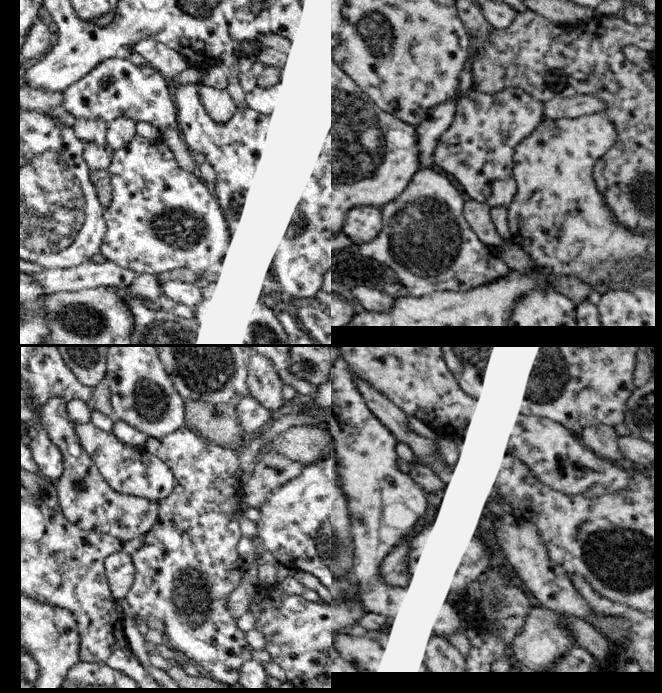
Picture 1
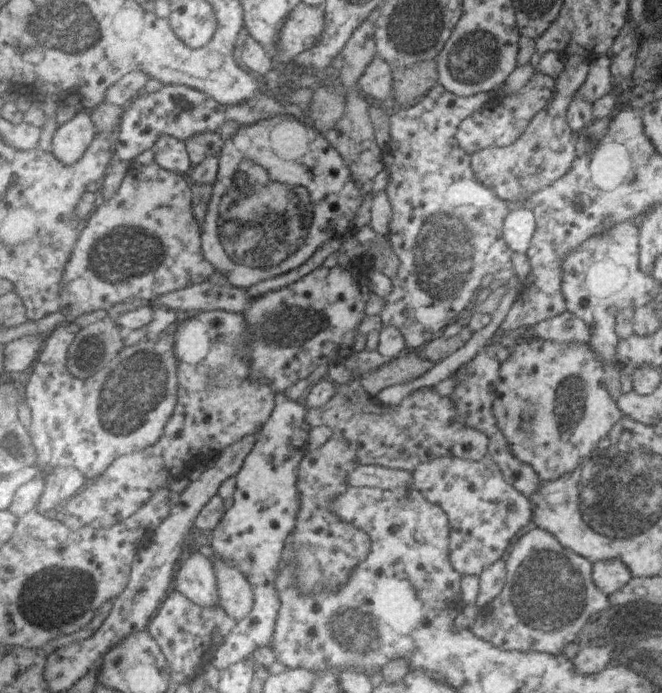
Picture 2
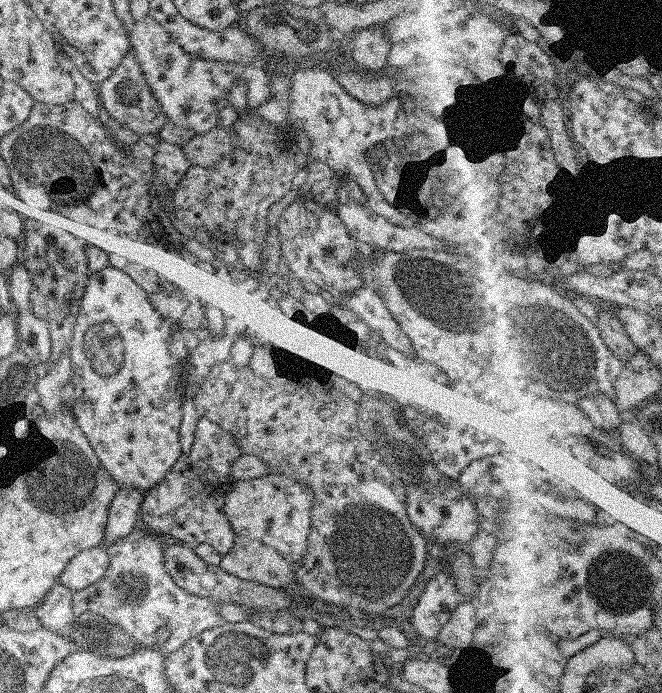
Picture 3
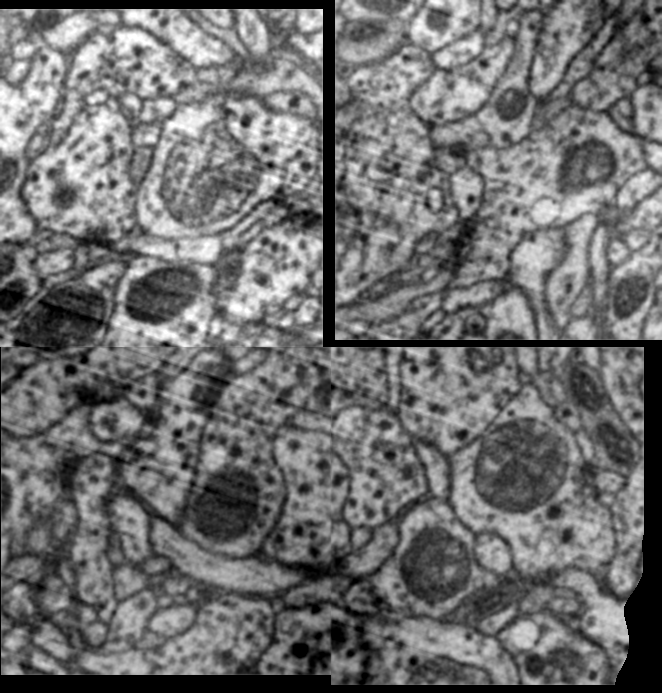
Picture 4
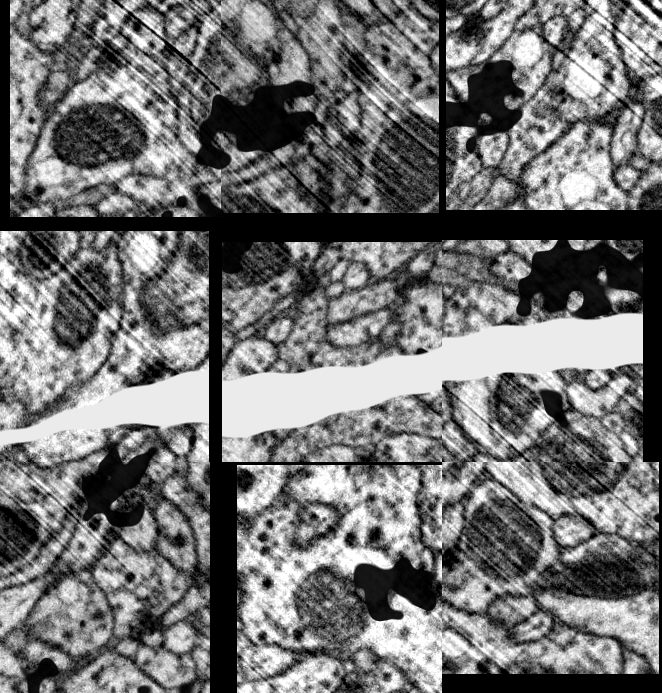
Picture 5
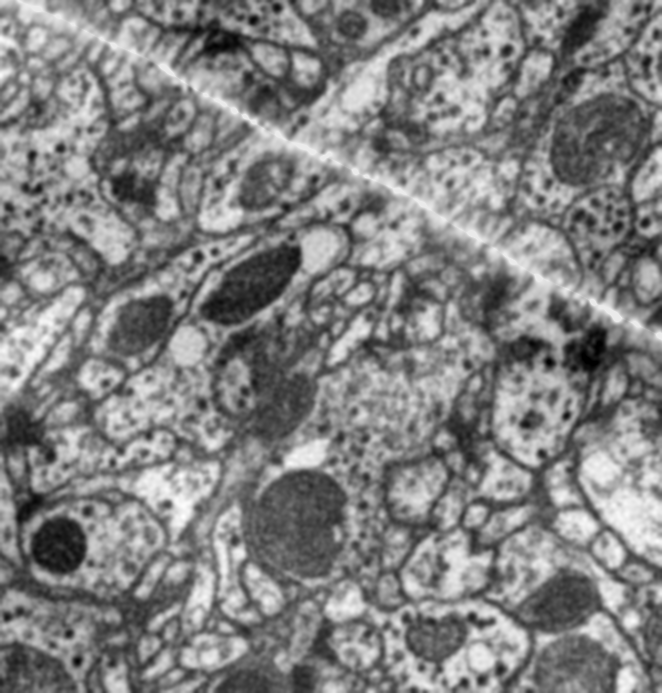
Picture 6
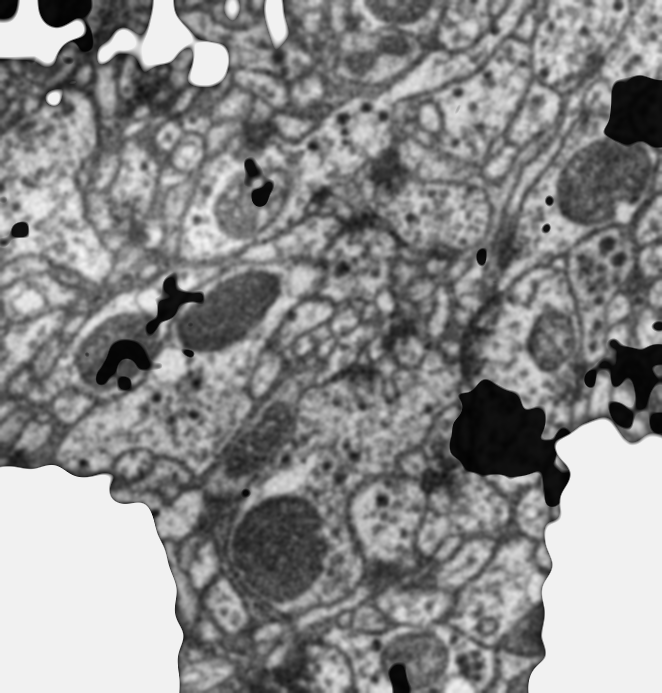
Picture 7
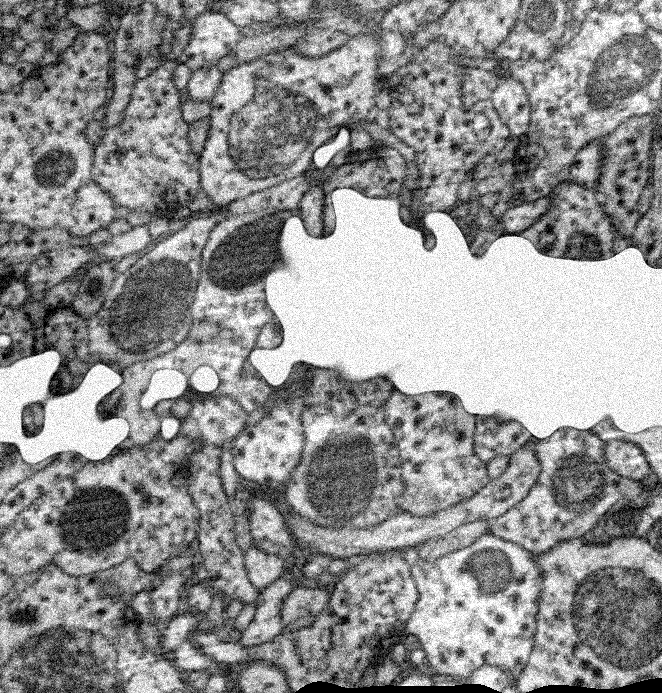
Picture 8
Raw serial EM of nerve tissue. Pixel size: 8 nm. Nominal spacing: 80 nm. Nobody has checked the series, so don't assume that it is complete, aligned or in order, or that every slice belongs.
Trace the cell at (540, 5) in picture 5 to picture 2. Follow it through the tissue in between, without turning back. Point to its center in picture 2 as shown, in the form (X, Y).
(600, 82)

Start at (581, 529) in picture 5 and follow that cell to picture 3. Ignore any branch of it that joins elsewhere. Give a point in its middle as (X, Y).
(84, 569)

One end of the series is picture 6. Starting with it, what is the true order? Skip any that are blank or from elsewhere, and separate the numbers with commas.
6, 7, 3, 8, 4, 1, 2, 5

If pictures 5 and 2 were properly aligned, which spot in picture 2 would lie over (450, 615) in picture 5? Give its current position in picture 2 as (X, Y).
(497, 656)

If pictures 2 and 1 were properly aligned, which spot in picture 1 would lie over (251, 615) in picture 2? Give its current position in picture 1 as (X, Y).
(387, 578)

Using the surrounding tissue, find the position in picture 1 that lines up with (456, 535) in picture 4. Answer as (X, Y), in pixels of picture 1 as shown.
(406, 209)

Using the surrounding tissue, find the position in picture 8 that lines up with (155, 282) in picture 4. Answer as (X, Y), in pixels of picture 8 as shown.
(236, 242)

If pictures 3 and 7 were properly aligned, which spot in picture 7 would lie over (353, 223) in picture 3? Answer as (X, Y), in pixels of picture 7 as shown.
(312, 241)

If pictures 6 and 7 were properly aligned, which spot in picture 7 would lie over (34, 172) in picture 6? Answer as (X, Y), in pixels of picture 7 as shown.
(19, 192)

